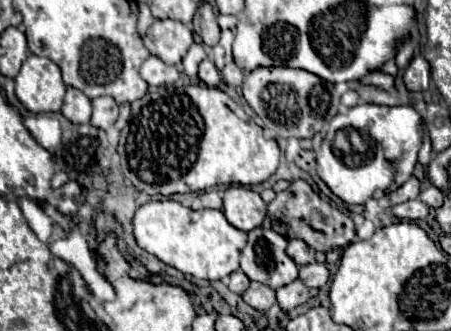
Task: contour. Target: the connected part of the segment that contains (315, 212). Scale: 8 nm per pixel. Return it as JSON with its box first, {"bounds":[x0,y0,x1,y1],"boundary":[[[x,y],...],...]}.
{"bounds":[269,179,355,253],"boundary":[[[303,179],[291,181],[289,189],[275,195],[275,199],[269,203],[269,217],[277,233],[287,239],[303,239],[311,249],[321,253],[327,253],[331,249],[345,249],[355,241],[353,221],[345,213],[323,201]]]}

